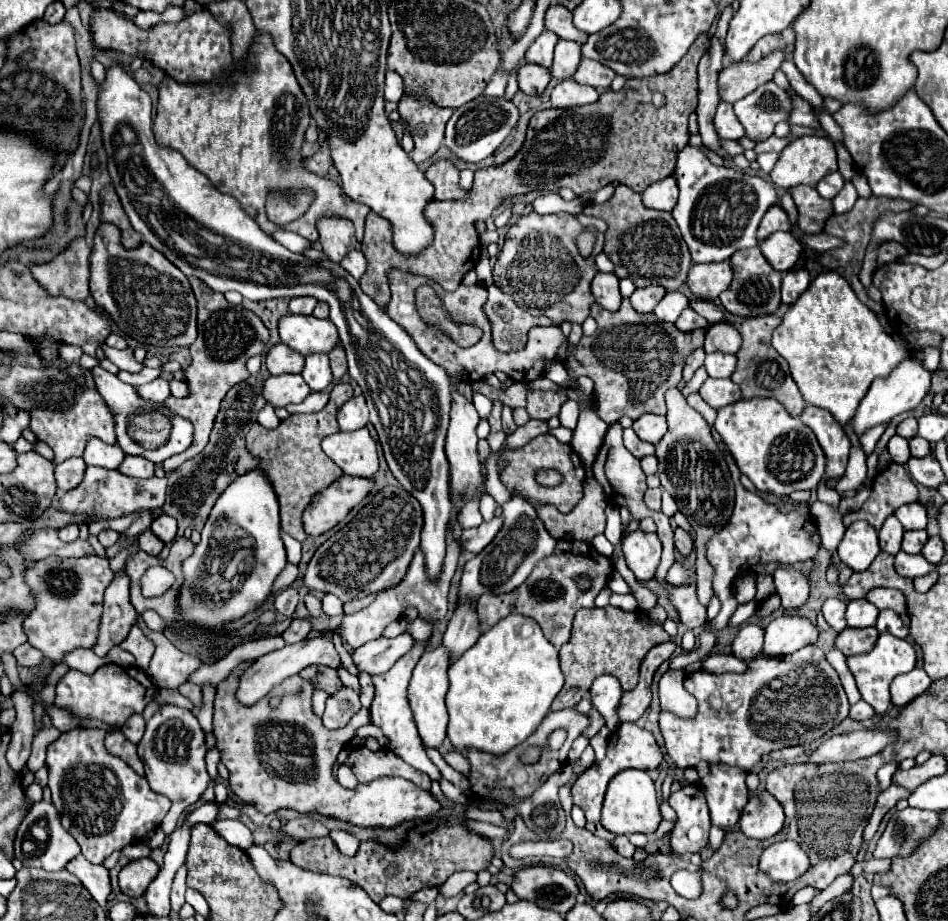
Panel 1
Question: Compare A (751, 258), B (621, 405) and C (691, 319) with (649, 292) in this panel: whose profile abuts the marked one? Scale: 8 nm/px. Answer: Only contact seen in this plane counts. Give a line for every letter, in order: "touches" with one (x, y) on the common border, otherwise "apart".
A: apart
B: touches (636, 310)
C: apart

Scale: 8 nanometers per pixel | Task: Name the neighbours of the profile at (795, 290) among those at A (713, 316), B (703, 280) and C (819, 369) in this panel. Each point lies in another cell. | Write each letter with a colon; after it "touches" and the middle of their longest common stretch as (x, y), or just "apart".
A: apart
B: apart
C: touches (802, 293)

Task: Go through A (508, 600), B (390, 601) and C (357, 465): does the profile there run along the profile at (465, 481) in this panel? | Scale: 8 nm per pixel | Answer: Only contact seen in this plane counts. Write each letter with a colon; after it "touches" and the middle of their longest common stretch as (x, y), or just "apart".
A: apart
B: apart
C: apart

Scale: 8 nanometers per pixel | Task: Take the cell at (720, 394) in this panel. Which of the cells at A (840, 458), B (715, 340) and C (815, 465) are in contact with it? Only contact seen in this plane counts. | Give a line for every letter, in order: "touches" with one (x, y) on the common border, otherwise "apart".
A: apart
B: apart
C: touches (730, 403)

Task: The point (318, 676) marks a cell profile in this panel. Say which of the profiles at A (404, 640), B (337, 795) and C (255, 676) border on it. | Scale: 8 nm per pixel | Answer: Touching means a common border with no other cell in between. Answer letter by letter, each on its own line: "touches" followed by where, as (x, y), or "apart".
A: apart
B: touches (306, 680)
C: touches (318, 664)

